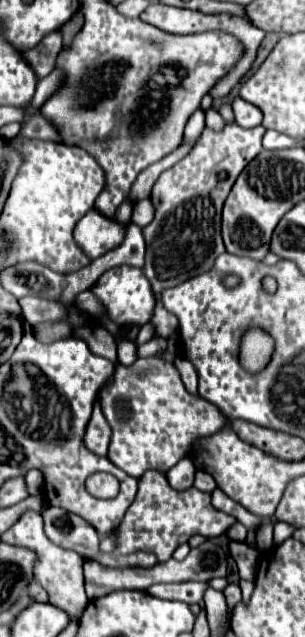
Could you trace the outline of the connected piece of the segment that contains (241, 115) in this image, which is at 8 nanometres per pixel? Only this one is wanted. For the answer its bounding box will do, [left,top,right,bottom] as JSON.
[233,97,261,129]

